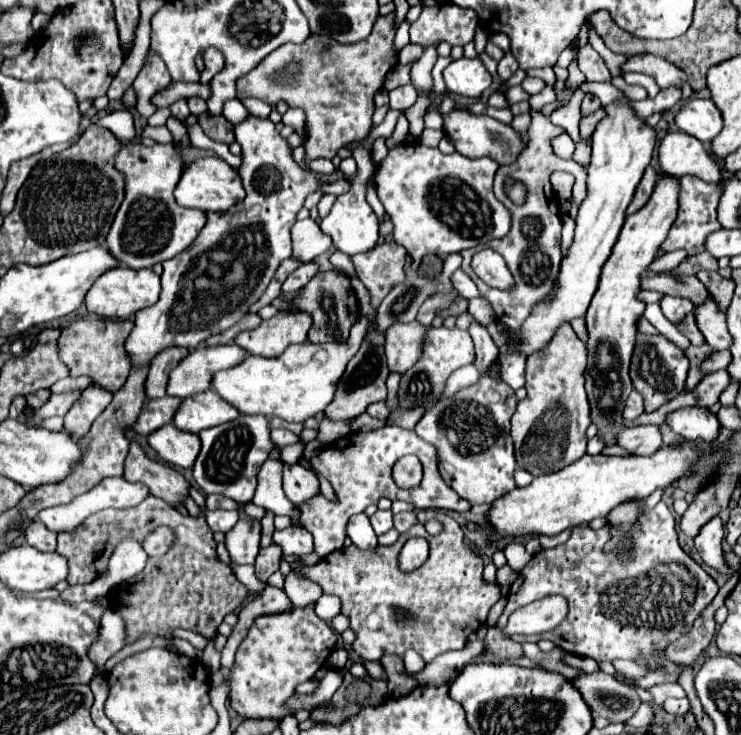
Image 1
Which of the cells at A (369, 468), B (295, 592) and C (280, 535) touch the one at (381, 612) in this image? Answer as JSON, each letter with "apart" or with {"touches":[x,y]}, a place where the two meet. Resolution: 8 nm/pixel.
{"A":{"touches":[431,508]},"B":{"touches":[309,579]},"C":{"touches":[293,554]}}

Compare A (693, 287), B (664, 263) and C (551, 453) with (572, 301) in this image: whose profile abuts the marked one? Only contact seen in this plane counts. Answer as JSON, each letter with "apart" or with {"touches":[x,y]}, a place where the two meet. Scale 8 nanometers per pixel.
{"A":"apart","B":"apart","C":{"touches":[549,341]}}

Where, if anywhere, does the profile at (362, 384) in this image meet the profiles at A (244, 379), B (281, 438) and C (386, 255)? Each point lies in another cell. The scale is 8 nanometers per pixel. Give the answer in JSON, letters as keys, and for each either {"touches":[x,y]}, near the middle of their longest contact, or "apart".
{"A":{"touches":[347,363]},"B":"apart","C":{"touches":[367,290]}}

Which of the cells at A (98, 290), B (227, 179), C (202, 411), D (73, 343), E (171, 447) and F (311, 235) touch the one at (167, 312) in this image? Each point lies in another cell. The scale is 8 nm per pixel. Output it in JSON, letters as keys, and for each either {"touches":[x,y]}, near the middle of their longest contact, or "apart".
{"A":{"touches":[152,304]},"B":{"touches":[238,202]},"C":"apart","D":{"touches":[124,345]},"E":"apart","F":{"touches":[291,239]}}

